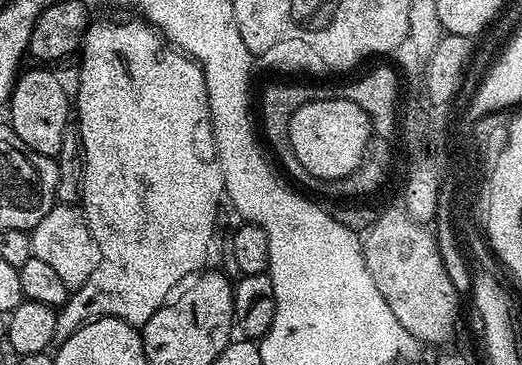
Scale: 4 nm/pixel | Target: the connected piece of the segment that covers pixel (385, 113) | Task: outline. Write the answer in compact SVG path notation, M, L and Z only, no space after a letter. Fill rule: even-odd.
M374 68L367 76L362 76L359 80L350 80L347 84L305 84L304 81L298 79L302 78L286 78L283 79L286 80L283 84L270 84L263 90L262 124L260 120L261 135L264 140L264 135L266 135L266 140L274 147L279 162L290 171L291 178L289 177L289 179L291 181L305 181L307 179L304 166L300 166L300 158L296 158L296 150L292 150L292 142L290 141L292 114L296 114L296 110L300 110L300 106L304 106L313 100L331 98L356 102L356 106L360 106L360 110L364 110L364 114L368 114L373 131L380 136L387 130L387 121L394 116L394 108L399 105L400 85L398 86L398 76L390 68Z

